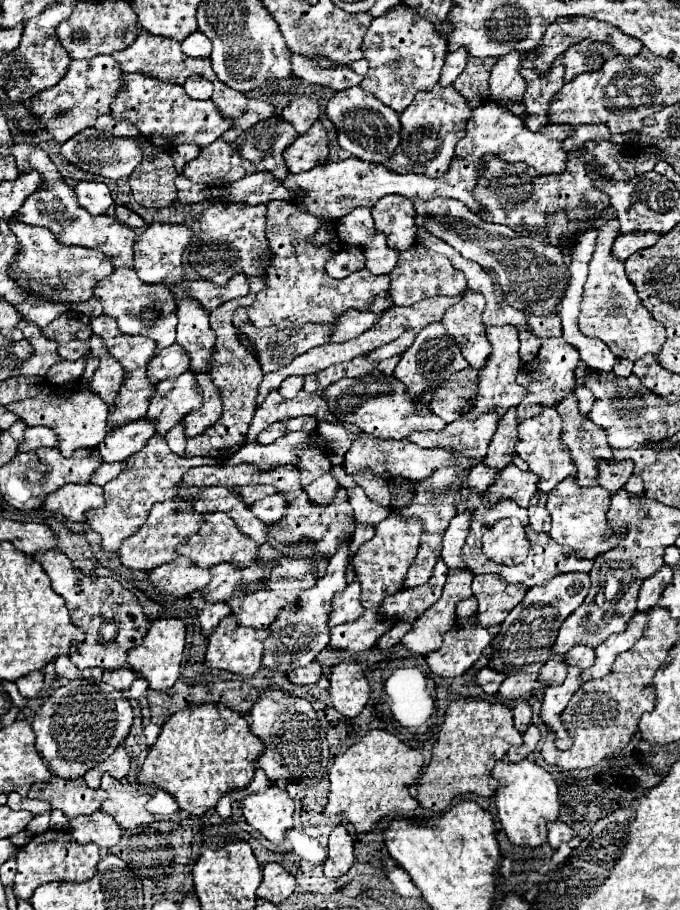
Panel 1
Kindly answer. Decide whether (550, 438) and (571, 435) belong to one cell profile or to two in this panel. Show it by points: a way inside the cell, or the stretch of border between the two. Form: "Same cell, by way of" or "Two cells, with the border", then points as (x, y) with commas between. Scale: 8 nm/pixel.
Two cells, with the border (556, 407), (562, 419), (561, 443), (572, 455), (573, 463), (578, 467), (576, 479)

